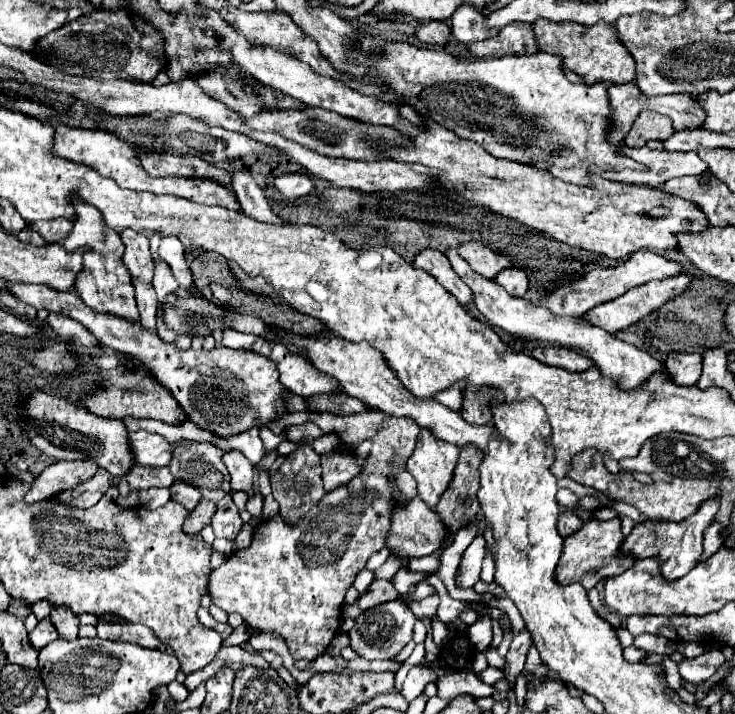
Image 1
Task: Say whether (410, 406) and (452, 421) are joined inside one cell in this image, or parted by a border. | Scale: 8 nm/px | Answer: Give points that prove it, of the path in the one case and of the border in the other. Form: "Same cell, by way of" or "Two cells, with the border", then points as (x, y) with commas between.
Same cell, by way of (431, 410)

